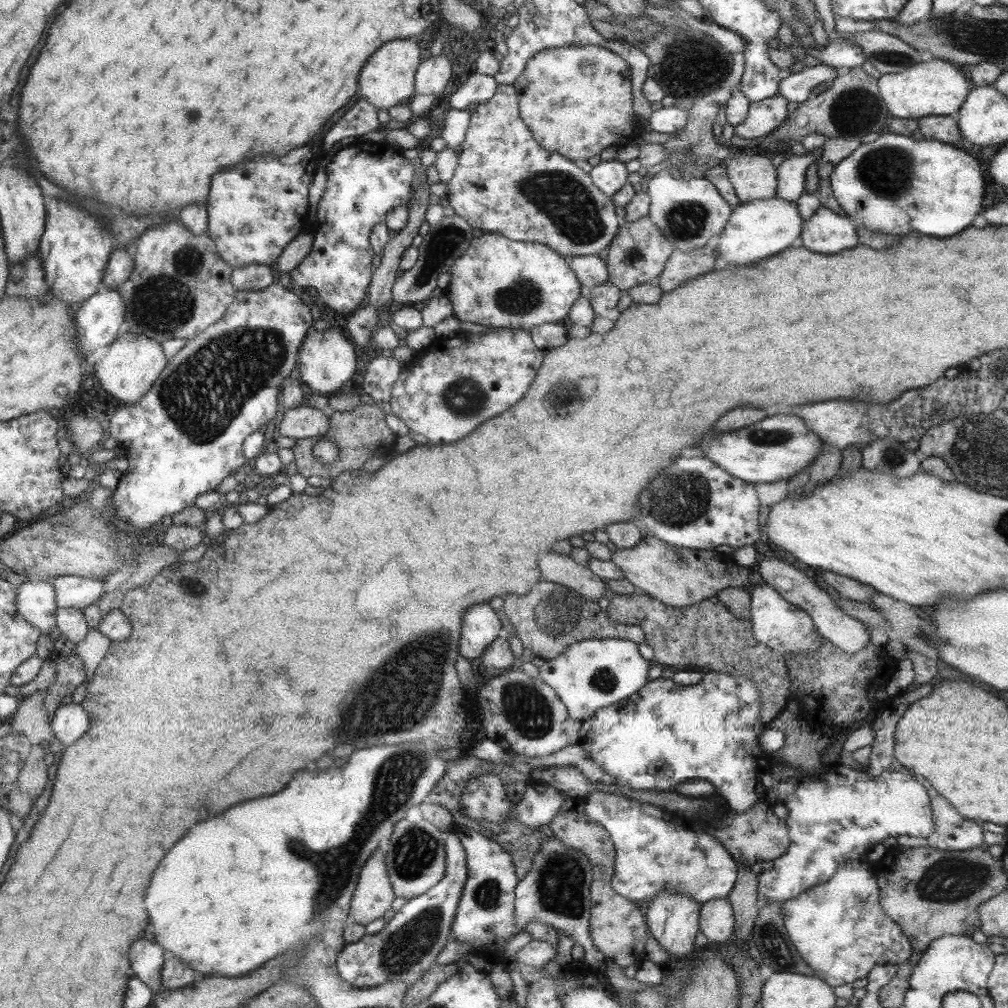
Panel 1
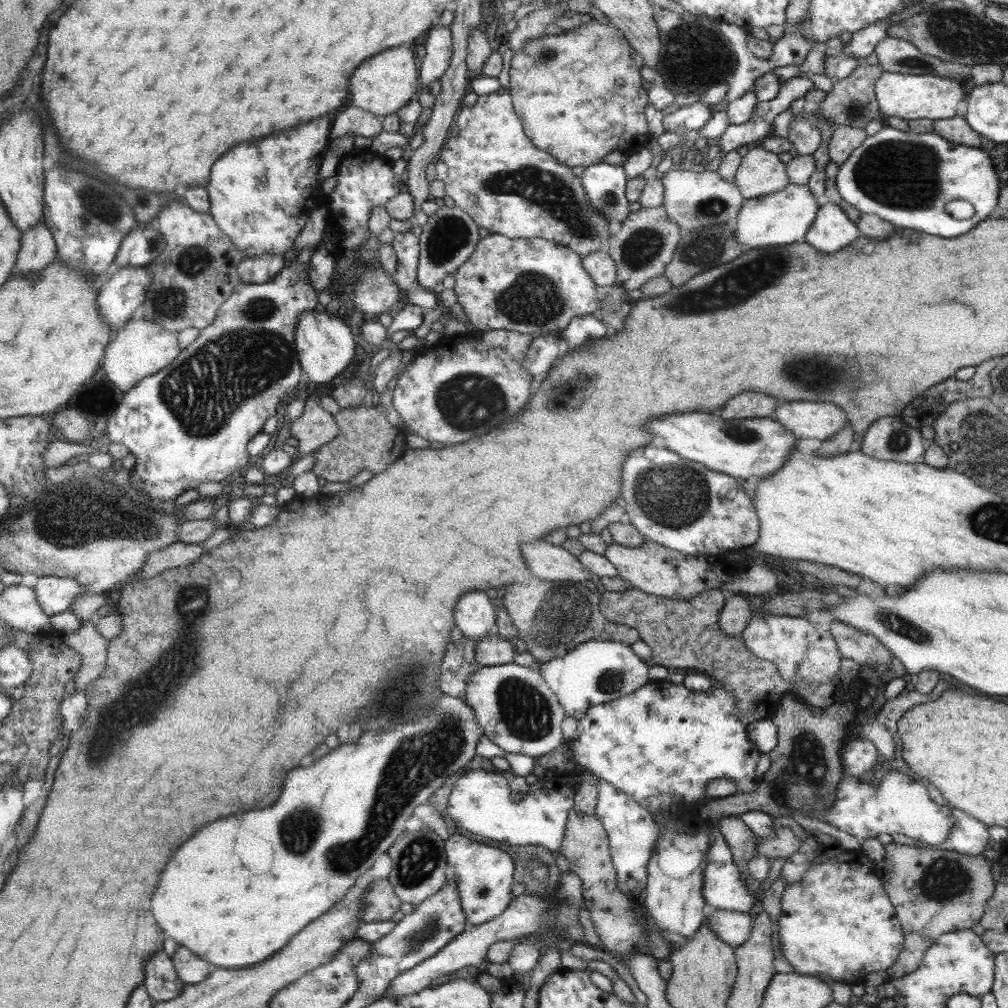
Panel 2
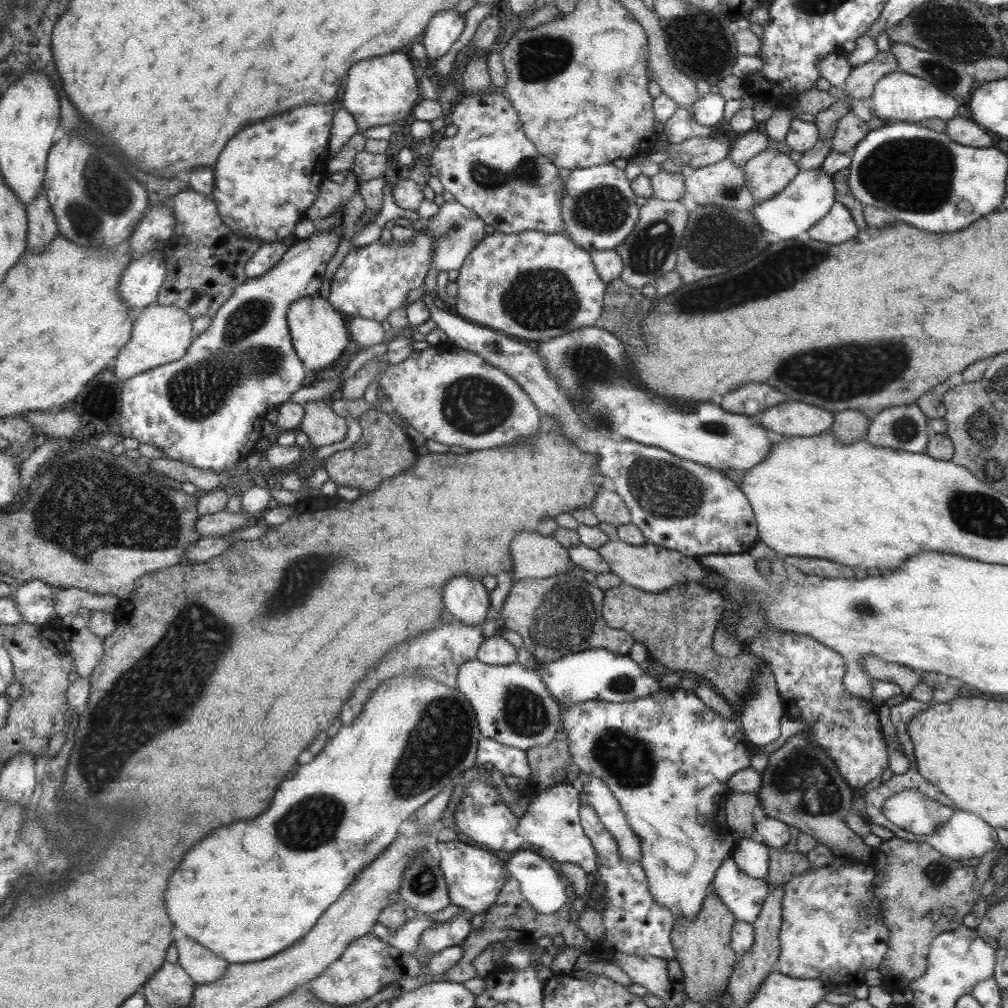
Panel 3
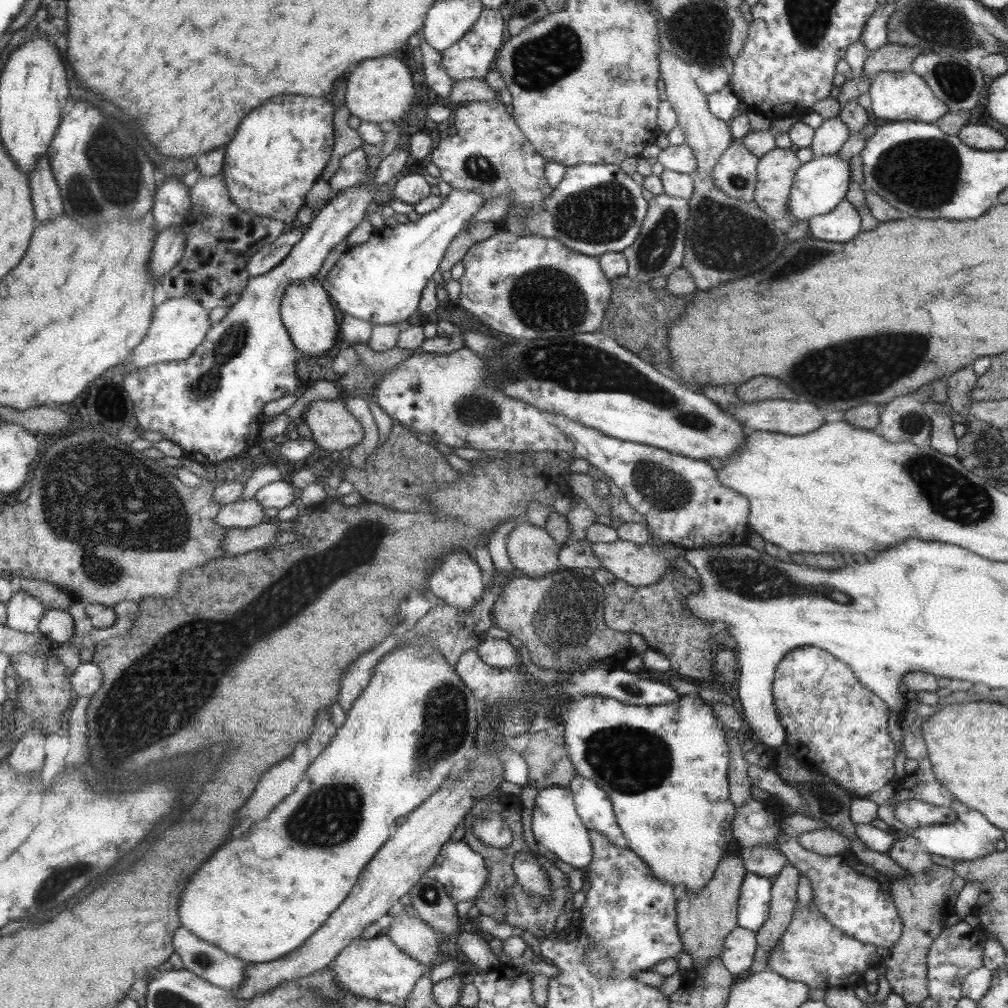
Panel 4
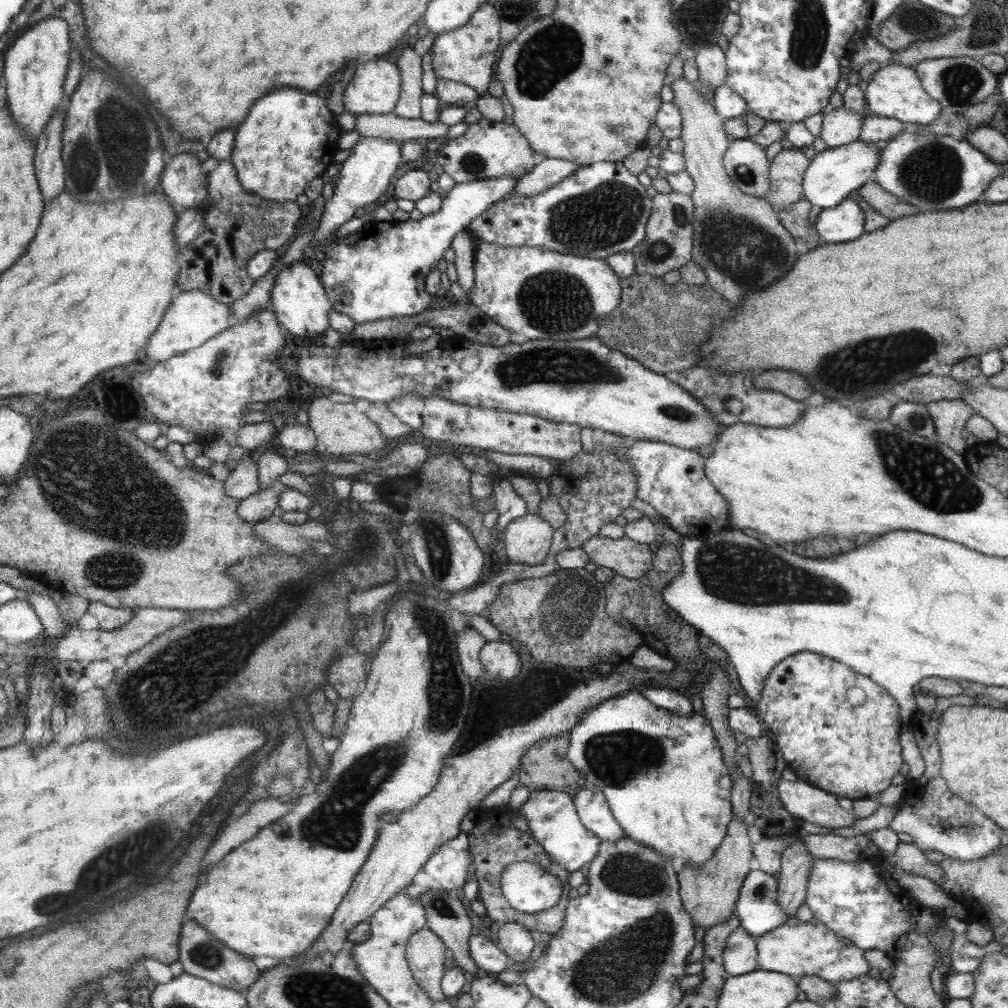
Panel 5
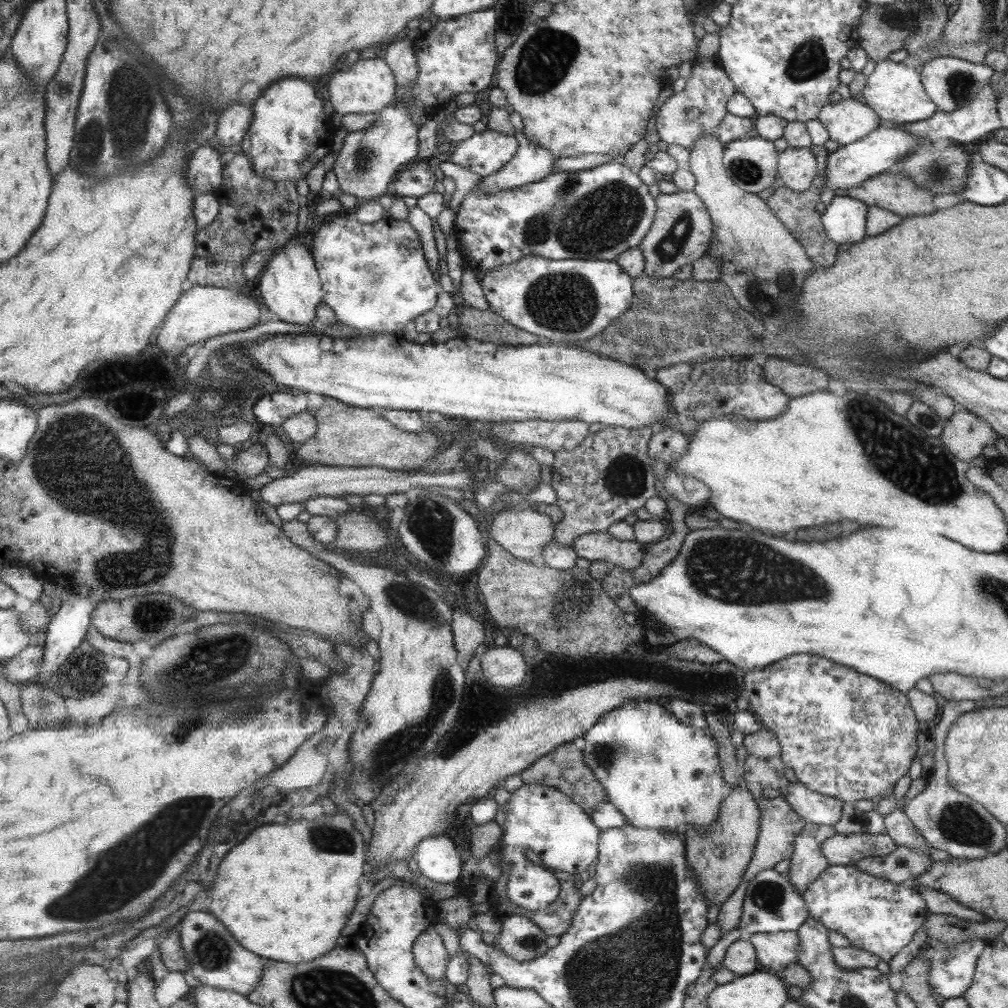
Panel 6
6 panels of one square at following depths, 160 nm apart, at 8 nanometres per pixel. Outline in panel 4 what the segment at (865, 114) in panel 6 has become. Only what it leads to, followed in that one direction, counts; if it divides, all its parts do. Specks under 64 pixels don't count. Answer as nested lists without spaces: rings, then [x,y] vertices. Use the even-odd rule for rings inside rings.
[[[837,116],[823,120],[812,136],[810,144],[812,157],[836,154],[849,135],[847,127]]]

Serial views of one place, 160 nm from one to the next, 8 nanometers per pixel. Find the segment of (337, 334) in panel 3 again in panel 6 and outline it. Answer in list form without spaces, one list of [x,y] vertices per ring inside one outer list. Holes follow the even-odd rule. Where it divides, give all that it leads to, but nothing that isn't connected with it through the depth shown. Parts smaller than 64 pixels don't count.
[[[289,240],[271,253],[270,261],[262,276],[254,284],[257,296],[276,314],[281,322],[309,325],[315,321],[316,308],[323,302],[323,289],[316,264],[301,244]]]

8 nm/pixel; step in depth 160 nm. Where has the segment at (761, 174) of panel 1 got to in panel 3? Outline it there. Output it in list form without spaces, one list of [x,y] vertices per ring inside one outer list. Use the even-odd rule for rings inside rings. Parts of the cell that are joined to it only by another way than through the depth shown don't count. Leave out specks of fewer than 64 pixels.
[[[767,148],[755,154],[741,166],[745,183],[754,202],[772,199],[792,182],[799,165],[787,153]]]

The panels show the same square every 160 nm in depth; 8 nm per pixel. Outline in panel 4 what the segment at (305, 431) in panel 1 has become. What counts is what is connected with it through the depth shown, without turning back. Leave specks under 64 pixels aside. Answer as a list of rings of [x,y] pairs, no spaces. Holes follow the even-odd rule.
[[[312,401],[300,420],[311,431],[311,437],[322,450],[341,451],[356,445],[364,437],[360,422],[349,414],[341,401]]]

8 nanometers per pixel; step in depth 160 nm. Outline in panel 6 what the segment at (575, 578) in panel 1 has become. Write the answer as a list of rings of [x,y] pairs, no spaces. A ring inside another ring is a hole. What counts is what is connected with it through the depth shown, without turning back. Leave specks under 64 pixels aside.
[[[497,506],[488,532],[509,554],[530,561],[548,546],[555,535],[555,526],[551,517],[531,507],[515,510]]]

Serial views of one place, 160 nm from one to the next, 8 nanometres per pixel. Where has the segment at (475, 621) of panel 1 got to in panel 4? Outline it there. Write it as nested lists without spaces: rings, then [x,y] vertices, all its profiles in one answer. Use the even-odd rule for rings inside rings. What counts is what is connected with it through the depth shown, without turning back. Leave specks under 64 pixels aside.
[[[460,548],[441,558],[441,564],[431,572],[429,593],[457,610],[476,604],[483,595],[483,580],[471,553]]]

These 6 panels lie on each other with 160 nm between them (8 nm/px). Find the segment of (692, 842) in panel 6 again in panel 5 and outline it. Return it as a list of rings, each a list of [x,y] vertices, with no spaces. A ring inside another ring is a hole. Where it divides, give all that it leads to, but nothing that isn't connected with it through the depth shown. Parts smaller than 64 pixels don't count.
[[[733,816],[728,824],[727,834],[723,842],[712,854],[712,858],[701,867],[685,864],[679,874],[679,894],[683,909],[691,917],[692,924],[707,931],[711,927],[725,922],[735,912],[740,889],[747,878],[749,870],[749,860],[753,853],[751,842],[747,837],[747,823],[739,816]]]

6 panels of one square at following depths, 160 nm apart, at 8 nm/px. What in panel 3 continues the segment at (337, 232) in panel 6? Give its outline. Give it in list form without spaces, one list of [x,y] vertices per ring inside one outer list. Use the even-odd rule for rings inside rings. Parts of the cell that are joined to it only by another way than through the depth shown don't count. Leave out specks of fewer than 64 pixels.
[[[415,225],[416,235],[404,244],[392,242],[389,246],[378,240],[362,247],[351,248],[337,267],[330,281],[327,301],[337,311],[382,322],[389,312],[404,305],[409,290],[423,286],[423,278],[430,268],[432,236]]]

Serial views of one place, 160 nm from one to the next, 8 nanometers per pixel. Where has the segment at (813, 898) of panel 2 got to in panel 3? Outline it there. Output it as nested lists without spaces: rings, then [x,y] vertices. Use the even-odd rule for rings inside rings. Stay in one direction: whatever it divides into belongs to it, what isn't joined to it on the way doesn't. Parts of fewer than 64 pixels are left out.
[[[827,865],[808,869],[783,885],[783,926],[780,928],[780,954],[775,970],[798,979],[820,980],[830,990],[843,984],[851,989],[864,984],[865,971],[876,969],[883,962],[891,935],[881,918],[874,879],[875,872],[871,866],[842,865],[834,868]]]

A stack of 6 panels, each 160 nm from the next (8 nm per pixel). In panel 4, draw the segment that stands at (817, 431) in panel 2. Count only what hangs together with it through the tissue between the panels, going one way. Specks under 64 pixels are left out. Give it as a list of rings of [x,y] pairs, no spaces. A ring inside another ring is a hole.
[[[727,384],[727,386],[701,386],[694,385],[694,390],[701,393],[715,405],[719,405],[728,416],[740,422],[744,427],[752,428],[756,431],[785,433],[789,436],[803,436],[809,432],[817,431],[823,425],[823,416],[817,410],[817,406],[809,402],[789,401],[789,400],[763,400],[757,403],[745,403],[737,397],[736,390],[739,385]]]

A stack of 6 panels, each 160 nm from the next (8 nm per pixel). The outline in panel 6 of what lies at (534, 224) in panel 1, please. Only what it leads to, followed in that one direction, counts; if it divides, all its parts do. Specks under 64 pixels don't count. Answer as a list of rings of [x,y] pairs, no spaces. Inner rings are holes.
[[[485,127],[468,139],[455,144],[447,161],[465,168],[477,176],[496,173],[516,154],[519,144],[514,135],[497,132]]]

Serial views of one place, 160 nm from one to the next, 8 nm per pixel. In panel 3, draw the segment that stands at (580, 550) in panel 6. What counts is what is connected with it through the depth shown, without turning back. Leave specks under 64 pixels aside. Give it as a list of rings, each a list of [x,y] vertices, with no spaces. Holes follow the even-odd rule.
[[[619,539],[608,540],[596,551],[608,564],[611,573],[635,588],[645,589],[645,592],[663,592],[679,584],[700,583],[707,576],[707,569],[697,562],[699,558],[688,557],[684,553],[649,542],[633,546]]]

